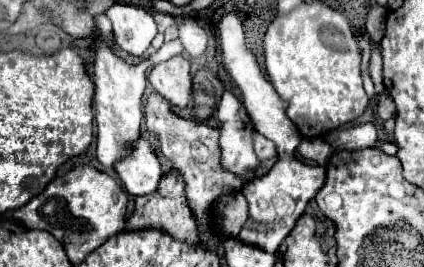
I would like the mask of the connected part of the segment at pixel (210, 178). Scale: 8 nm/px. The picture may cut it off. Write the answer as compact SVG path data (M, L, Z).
M150 94L148 104L146 104L146 126L148 132L156 134L160 140L160 148L164 152L164 156L170 160L172 168L182 172L184 180L186 180L186 196L188 196L188 204L198 220L198 224L202 226L204 232L204 244L210 250L216 250L220 238L214 236L212 232L212 204L224 196L224 194L232 194L238 192L242 188L242 184L246 182L244 178L236 178L230 172L224 172L220 168L220 152L218 152L218 128L212 128L208 124L198 124L198 122L188 122L180 116L176 116L172 112L172 106L166 98L162 98L160 94Z

